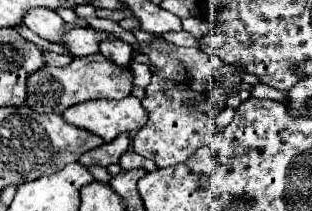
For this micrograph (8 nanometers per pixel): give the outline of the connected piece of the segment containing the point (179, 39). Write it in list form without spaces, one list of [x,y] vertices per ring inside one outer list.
[[[184,30],[176,32],[176,34],[162,34],[160,38],[164,38],[164,42],[172,42],[176,46],[198,46],[198,40]]]

